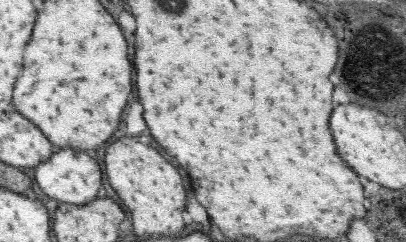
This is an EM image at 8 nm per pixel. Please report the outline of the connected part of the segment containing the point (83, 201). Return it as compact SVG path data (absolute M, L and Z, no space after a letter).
M72 147L55 149L53 155L41 162L35 171L35 181L41 191L49 198L57 199L59 203L71 205L87 205L99 195L101 189L101 169L92 152L79 151Z

